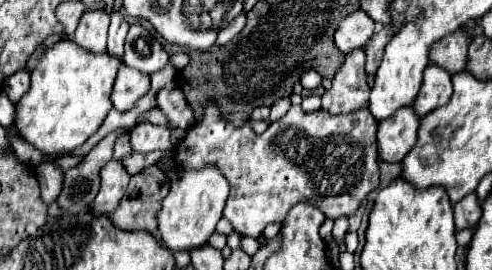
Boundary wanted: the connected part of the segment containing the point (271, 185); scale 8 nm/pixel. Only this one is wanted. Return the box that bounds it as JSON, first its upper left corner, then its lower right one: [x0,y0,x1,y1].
[173,100,379,238]

